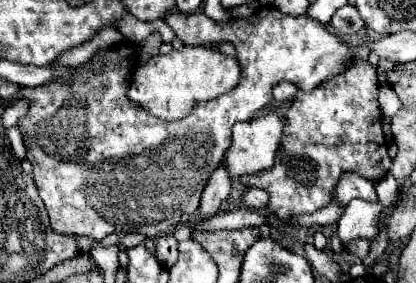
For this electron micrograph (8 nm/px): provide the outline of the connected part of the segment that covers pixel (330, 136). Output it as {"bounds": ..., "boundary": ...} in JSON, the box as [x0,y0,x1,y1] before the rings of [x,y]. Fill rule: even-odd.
{"bounds":[240,60,392,230],"boundary":[[[366,60],[350,62],[342,74],[318,84],[314,90],[310,92],[298,90],[294,104],[286,114],[286,132],[280,144],[280,152],[276,154],[274,166],[256,174],[240,176],[240,182],[244,186],[256,186],[266,190],[270,196],[270,202],[266,206],[268,214],[274,216],[284,228],[300,230],[302,226],[294,226],[292,218],[300,214],[312,214],[330,204],[334,200],[334,188],[342,178],[342,174],[356,172],[370,182],[378,182],[388,174],[392,160],[388,156],[388,146],[384,146],[386,138],[382,134],[380,116],[382,112],[378,108],[376,68],[370,66]]]}

